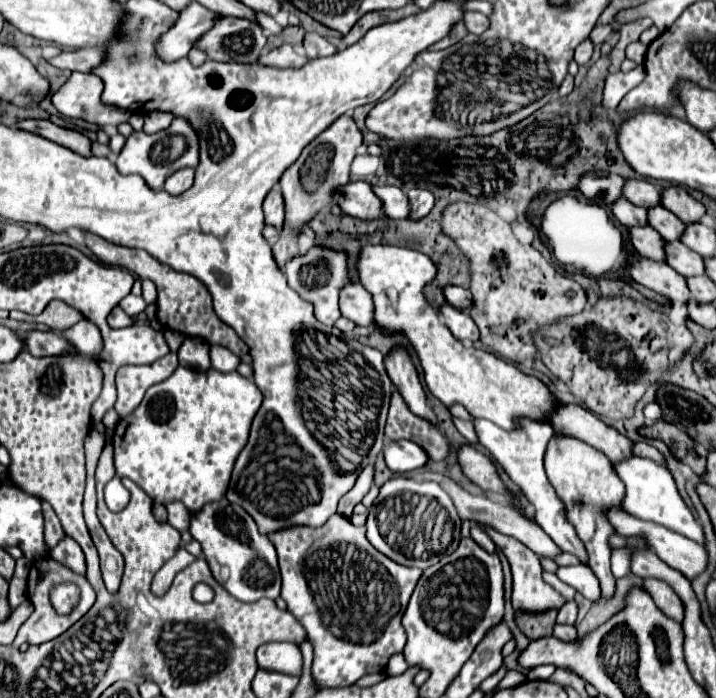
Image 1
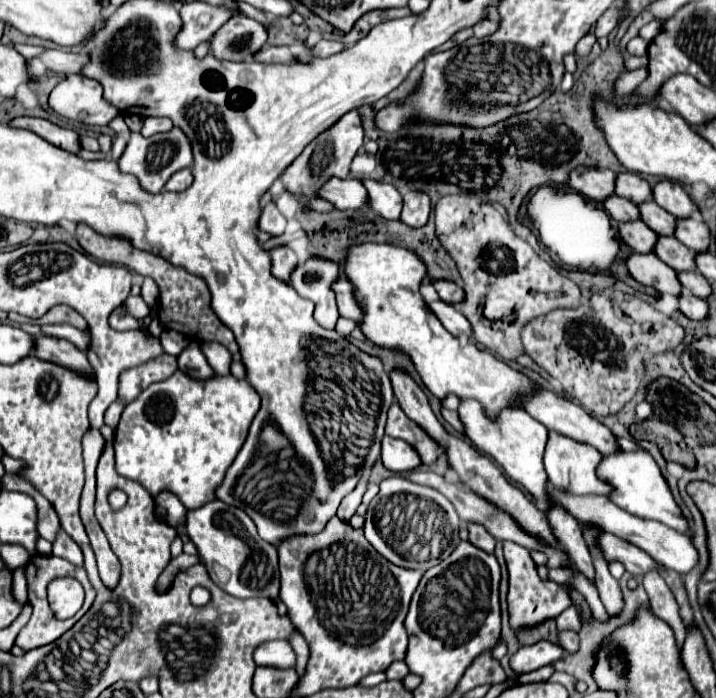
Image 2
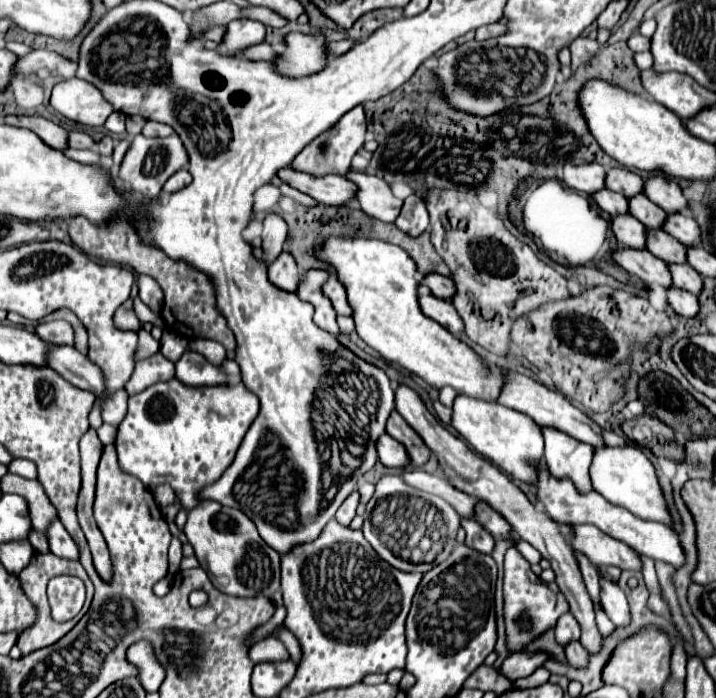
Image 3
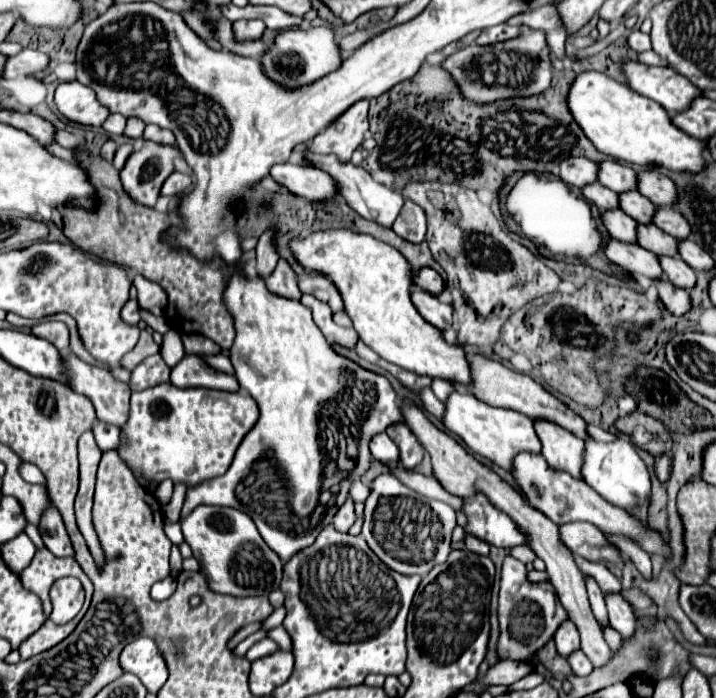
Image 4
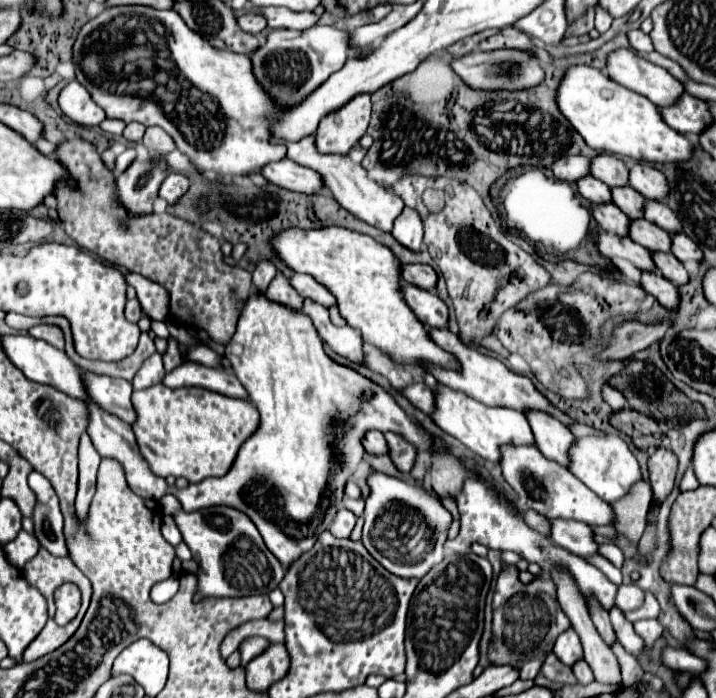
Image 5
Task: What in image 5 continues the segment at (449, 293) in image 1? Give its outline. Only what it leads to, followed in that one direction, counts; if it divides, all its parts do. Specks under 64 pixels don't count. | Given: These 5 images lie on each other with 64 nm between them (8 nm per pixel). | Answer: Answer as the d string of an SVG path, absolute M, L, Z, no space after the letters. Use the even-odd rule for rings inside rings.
M406 264L406 266L402 266L402 278L408 284L414 284L414 286L424 288L424 290L434 290L436 282L438 282L434 268L426 266L426 264Z

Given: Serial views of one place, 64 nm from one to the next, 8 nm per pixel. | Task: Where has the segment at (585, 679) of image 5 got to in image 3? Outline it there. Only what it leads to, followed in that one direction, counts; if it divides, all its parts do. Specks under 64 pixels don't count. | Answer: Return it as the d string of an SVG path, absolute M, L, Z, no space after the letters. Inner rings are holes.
M574 640L574 642L566 644L566 658L572 666L580 668L580 666L586 666L588 652L586 652L586 648L582 648L582 644L578 640Z

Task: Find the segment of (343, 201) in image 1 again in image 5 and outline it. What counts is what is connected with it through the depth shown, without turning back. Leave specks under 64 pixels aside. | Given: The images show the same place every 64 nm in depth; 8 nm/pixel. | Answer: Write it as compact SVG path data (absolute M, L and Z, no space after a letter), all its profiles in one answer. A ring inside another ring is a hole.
M288 158L272 162L266 168L262 168L262 176L280 188L286 188L292 192L302 192L308 196L314 196L324 188L322 176L318 176L318 172L314 172L312 168L294 164Z

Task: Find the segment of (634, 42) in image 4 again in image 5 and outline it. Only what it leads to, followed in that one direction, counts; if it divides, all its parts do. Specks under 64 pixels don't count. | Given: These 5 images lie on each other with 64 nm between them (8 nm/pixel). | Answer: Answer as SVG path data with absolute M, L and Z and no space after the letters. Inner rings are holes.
M630 30L628 32L628 40L630 40L630 46L638 52L638 54L646 54L646 52L652 52L652 40L648 34L644 34L642 30Z

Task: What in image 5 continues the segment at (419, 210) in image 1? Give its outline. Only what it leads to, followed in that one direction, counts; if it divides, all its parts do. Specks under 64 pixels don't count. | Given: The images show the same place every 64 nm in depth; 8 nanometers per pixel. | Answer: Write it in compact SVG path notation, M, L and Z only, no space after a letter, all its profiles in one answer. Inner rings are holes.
M404 208L402 214L394 222L392 236L410 250L416 250L416 252L422 250L424 230L422 230L422 218L418 216L418 212L414 212L412 208Z

